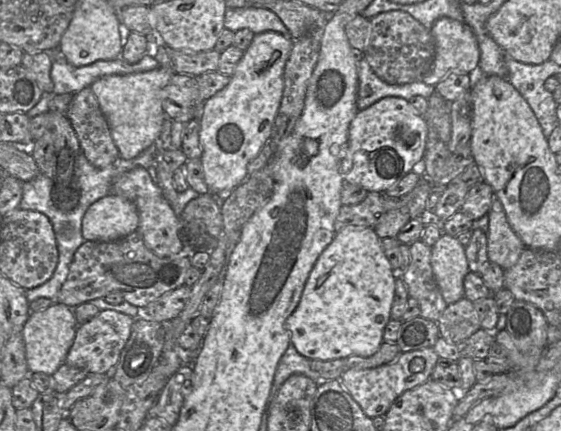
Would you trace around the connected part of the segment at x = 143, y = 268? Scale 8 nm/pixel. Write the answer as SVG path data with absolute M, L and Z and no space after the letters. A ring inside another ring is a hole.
M138 231L107 242L85 241L75 252L69 274L55 302L75 308L82 303L119 292L129 304L144 309L149 303L185 284L190 254L159 257L145 245Z

